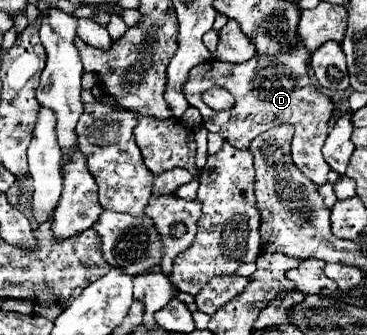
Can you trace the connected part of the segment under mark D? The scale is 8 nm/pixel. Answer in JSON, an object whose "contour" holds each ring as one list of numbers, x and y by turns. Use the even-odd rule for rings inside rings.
{"contour":[[302,43,294,45,290,51,282,51,274,57,270,55,254,55,246,63,220,63,218,59,210,59,202,65,196,65,186,83,184,83,184,97,192,107,196,107,204,119,204,127,208,131,220,133,232,147,236,149,248,149,250,141,264,133,266,129,272,129,278,123,290,123,296,127,294,139,292,139,292,159,294,165,310,177,316,185,328,183,328,163,322,157,322,145,328,135,328,121,336,111,336,105,332,99,318,91,316,85,312,85,312,79,308,75,308,63,310,53,302,47],[210,85,224,87,236,97,236,107,228,111,212,111,204,105,202,93,210,89]]}

